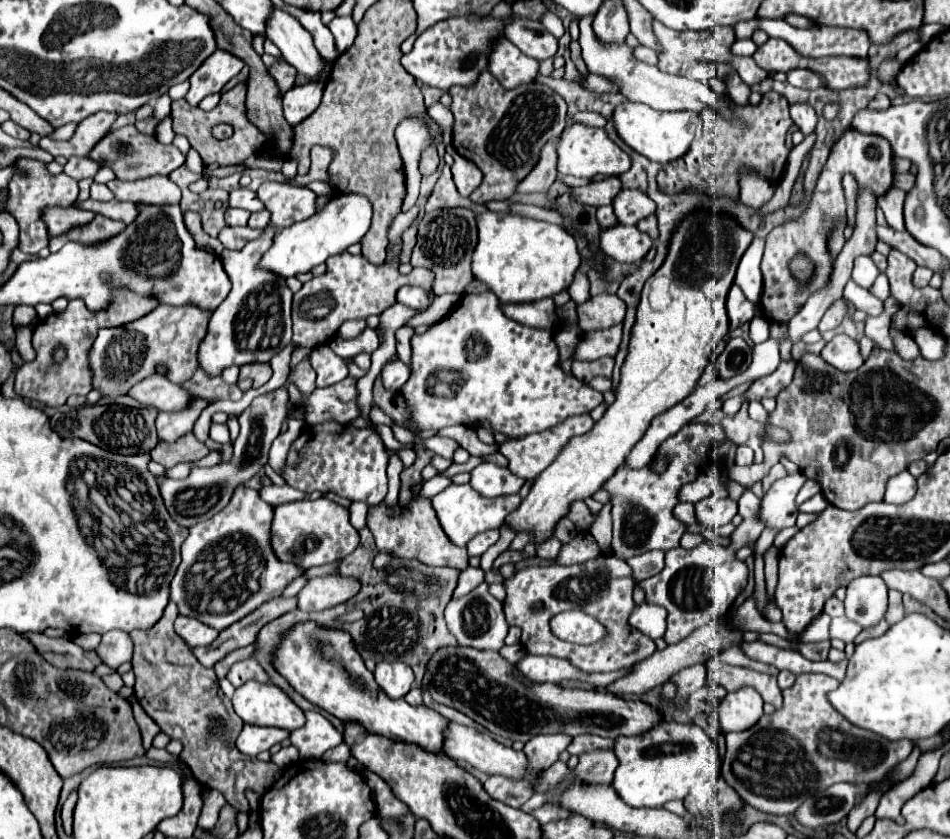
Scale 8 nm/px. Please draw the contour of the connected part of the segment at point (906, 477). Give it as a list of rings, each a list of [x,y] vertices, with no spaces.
[[[902,471],[888,481],[884,501],[902,505],[902,503],[908,503],[914,495],[916,495],[916,479],[908,471]]]

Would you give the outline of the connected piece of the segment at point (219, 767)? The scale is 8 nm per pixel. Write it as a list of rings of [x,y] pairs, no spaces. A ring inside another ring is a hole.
[[[174,601],[166,605],[162,619],[148,627],[148,631],[132,631],[134,657],[132,667],[136,675],[134,695],[144,707],[144,711],[160,725],[160,729],[170,737],[178,739],[184,745],[180,759],[192,771],[198,783],[204,783],[210,789],[218,789],[226,801],[242,813],[248,813],[246,789],[256,791],[258,795],[266,793],[282,775],[278,765],[250,759],[242,755],[234,741],[242,729],[242,719],[234,713],[230,699],[224,697],[218,685],[214,669],[206,669],[190,653],[190,647],[176,635],[174,619],[178,617],[178,607]],[[172,661],[188,661],[186,665],[172,665]]]

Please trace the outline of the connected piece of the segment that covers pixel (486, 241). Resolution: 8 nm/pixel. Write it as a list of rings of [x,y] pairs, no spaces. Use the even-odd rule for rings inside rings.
[[[484,211],[482,215],[476,217],[478,245],[472,255],[472,273],[482,283],[486,283],[502,303],[532,303],[544,297],[552,297],[562,289],[568,289],[568,285],[574,279],[574,271],[580,267],[580,253],[570,233],[566,233],[558,225],[550,225],[544,221],[534,223],[528,221],[534,219],[522,217],[518,213],[494,213],[494,211]]]

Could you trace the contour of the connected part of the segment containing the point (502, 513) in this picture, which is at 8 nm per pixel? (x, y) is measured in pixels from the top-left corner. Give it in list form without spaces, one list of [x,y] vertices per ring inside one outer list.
[[[450,485],[436,497],[432,497],[432,505],[438,513],[440,525],[450,537],[450,541],[458,547],[464,547],[472,537],[486,529],[498,529],[506,515],[516,511],[520,507],[520,495],[506,495],[506,497],[496,497],[496,499],[486,499],[478,495],[470,485]]]

